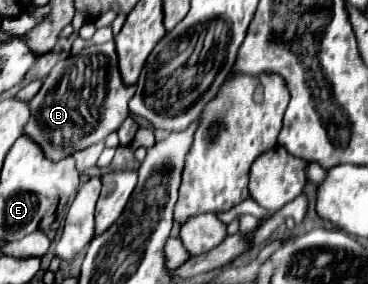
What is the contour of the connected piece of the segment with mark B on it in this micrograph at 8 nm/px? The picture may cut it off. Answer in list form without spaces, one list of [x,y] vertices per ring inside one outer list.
[[[114,42],[96,46],[86,54],[72,54],[54,64],[42,80],[42,88],[30,100],[30,120],[24,126],[24,136],[40,144],[46,158],[54,162],[86,150],[120,128],[128,118],[128,100],[134,90],[134,86],[124,86],[120,78]]]

